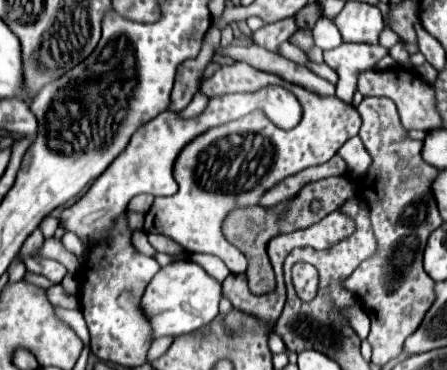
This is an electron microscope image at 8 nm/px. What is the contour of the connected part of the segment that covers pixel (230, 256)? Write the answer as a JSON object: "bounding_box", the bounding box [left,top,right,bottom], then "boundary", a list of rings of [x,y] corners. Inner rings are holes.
{"bounding_box":[143,82,361,274],"boundary":[[[287,82],[287,88],[303,106],[303,120],[293,130],[281,130],[263,112],[253,112],[223,126],[199,134],[195,142],[183,148],[175,160],[175,182],[179,190],[173,196],[159,196],[145,214],[143,232],[157,232],[179,242],[187,252],[203,252],[219,256],[231,274],[243,274],[245,256],[225,240],[221,224],[237,206],[257,204],[259,198],[283,178],[303,168],[327,162],[361,126],[359,112],[341,102],[337,96],[321,96],[299,84]]]}

